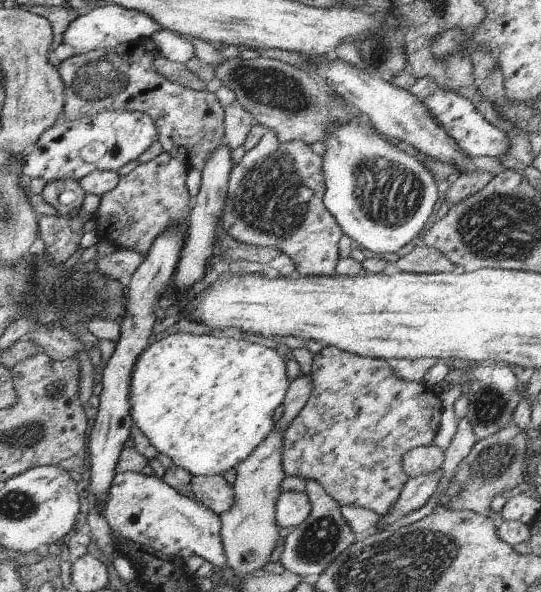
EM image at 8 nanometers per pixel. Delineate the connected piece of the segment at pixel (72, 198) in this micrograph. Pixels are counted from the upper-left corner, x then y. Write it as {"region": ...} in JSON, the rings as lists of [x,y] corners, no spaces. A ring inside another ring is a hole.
{"region":[[[55,179],[48,182],[41,193],[43,199],[60,215],[81,208],[86,192],[76,179]]]}

